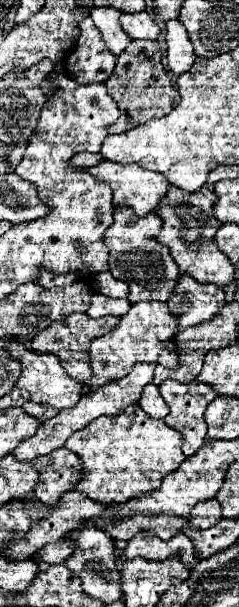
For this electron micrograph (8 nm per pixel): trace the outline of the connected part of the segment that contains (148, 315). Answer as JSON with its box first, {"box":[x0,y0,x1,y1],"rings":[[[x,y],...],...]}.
{"box":[84,302,178,392],"rings":[[[136,302],[120,318],[120,326],[112,330],[112,334],[104,334],[104,338],[96,338],[90,344],[90,364],[94,370],[92,380],[84,386],[84,392],[90,388],[98,388],[114,378],[122,378],[130,372],[136,362],[156,362],[168,368],[178,366],[178,358],[174,352],[174,336],[176,336],[176,318],[166,310],[164,302]]]}

